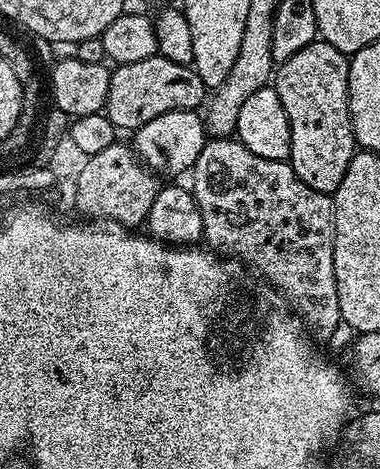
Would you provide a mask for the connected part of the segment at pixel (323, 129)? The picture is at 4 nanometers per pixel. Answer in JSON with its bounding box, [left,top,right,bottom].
[272,41,356,193]

